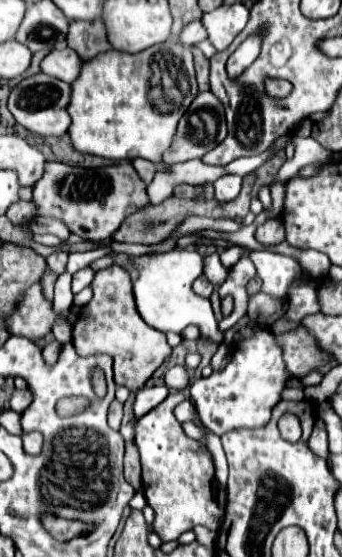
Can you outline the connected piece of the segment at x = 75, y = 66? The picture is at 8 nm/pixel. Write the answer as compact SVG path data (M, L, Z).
M68 47L62 51L50 51L42 61L42 71L46 75L52 75L66 83L74 83L74 79L80 75L80 67L82 59L78 57L76 51Z

